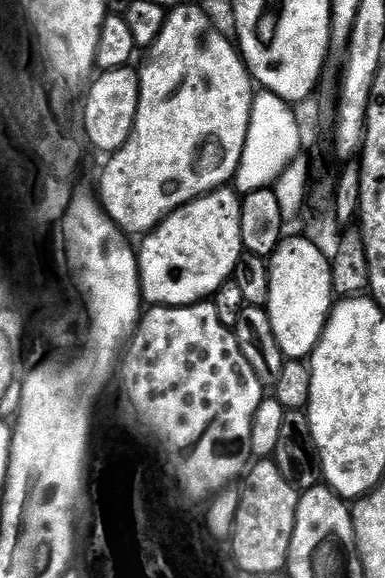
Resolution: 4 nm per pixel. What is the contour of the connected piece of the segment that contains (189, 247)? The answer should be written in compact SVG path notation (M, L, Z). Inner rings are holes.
M220 188L202 194L186 206L172 212L170 221L163 226L163 230L143 250L144 281L147 285L147 294L157 298L157 306L194 306L212 297L214 290L219 290L223 285L228 285L229 279L235 273L237 260L244 253L241 240L241 198L234 189Z

